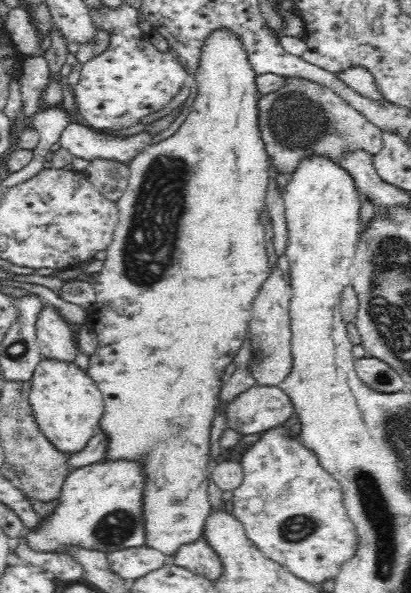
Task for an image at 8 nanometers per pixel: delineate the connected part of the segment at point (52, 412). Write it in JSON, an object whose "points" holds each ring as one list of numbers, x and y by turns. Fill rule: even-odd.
{"points":[[44,358,37,363,29,384,29,403,41,433,57,450,72,454,91,439,104,410,103,394,77,363]]}

